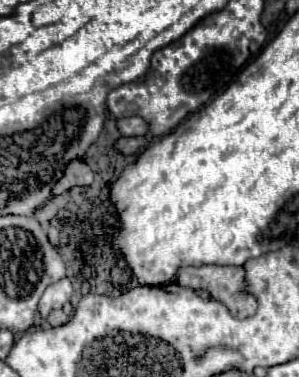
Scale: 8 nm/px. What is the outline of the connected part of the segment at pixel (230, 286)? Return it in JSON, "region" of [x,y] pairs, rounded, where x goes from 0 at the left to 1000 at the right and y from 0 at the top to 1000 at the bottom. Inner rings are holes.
{"region":[[[676,703],[676,708],[602,708],[589,751],[635,767],[689,767],[722,798],[749,804],[763,825],[796,841],[836,841],[856,830],[856,793],[823,777],[816,714],[763,703]]]}

